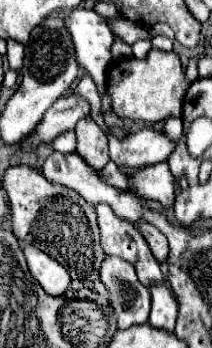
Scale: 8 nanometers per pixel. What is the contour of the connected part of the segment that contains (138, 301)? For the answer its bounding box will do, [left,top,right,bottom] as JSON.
[100,256,150,328]

